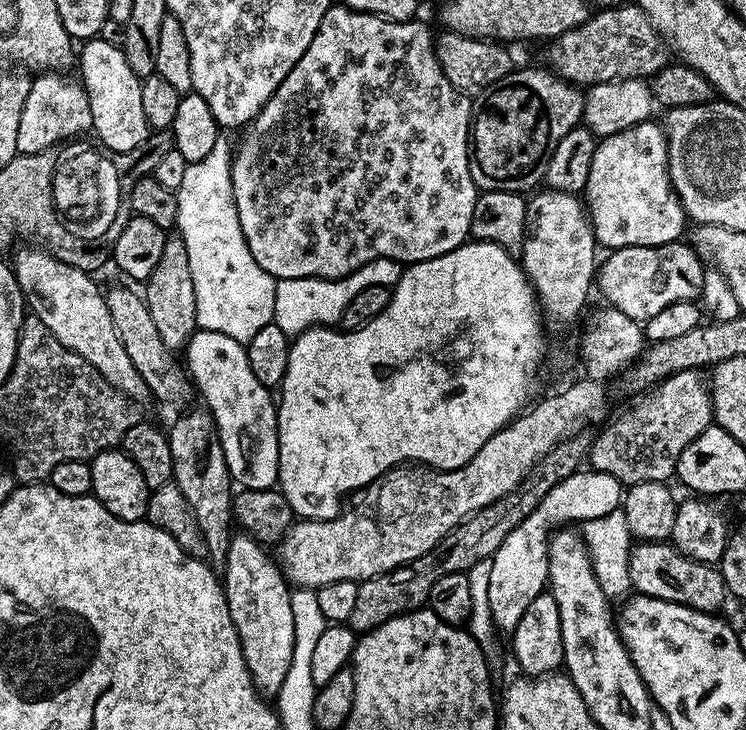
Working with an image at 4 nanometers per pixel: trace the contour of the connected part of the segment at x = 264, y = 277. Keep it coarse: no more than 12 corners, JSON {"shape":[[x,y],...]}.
{"shape":[[233,145],[189,164],[175,231],[197,329],[246,346],[277,279],[246,246]]}

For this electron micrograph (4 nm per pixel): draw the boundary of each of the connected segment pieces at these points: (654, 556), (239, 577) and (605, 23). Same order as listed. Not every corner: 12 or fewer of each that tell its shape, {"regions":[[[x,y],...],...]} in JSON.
{"regions":[[[646,540],[629,554],[639,595],[719,613],[719,567]],[[233,535],[222,568],[252,684],[294,656],[292,592],[269,549]],[[634,2],[547,45],[577,86],[650,78],[668,43]]]}

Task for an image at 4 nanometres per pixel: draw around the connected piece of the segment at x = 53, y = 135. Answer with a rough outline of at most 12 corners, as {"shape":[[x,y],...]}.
{"shape":[[33,79],[18,153],[54,148],[91,129],[83,84]]}

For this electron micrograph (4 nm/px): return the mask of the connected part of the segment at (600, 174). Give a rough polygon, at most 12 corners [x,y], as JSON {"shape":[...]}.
{"shape":[[659,123],[596,145],[582,196],[601,249],[677,243]]}

